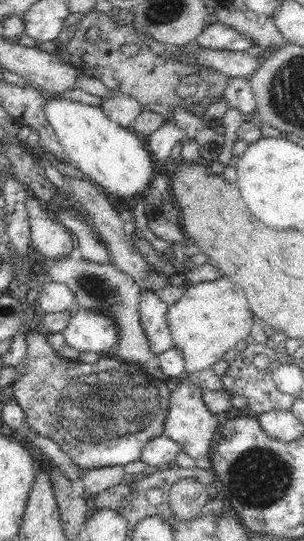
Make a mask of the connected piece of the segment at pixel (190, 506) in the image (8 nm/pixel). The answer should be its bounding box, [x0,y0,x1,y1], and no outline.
[168,478,210,521]

